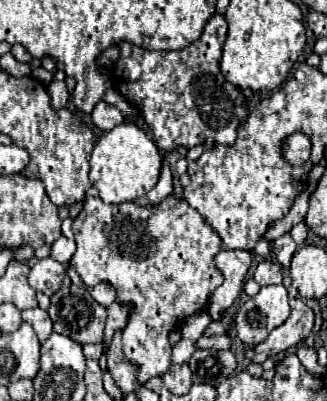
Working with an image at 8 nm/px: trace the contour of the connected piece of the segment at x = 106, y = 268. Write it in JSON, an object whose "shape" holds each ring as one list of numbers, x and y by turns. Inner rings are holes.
{"shape":[[173,195,155,207,137,207,135,203,105,205,99,197,87,197,81,213,73,219,73,233,77,251,71,257,71,267,75,267,85,285,93,287,95,283,107,281,115,287,119,301,133,303,129,323,123,329,123,351,129,361,139,365,137,379,145,385,151,377,171,367,169,331,181,325,189,315,203,311,211,289,223,283,223,277,219,277,213,265,215,253,221,251,221,239,187,201,175,199]]}

